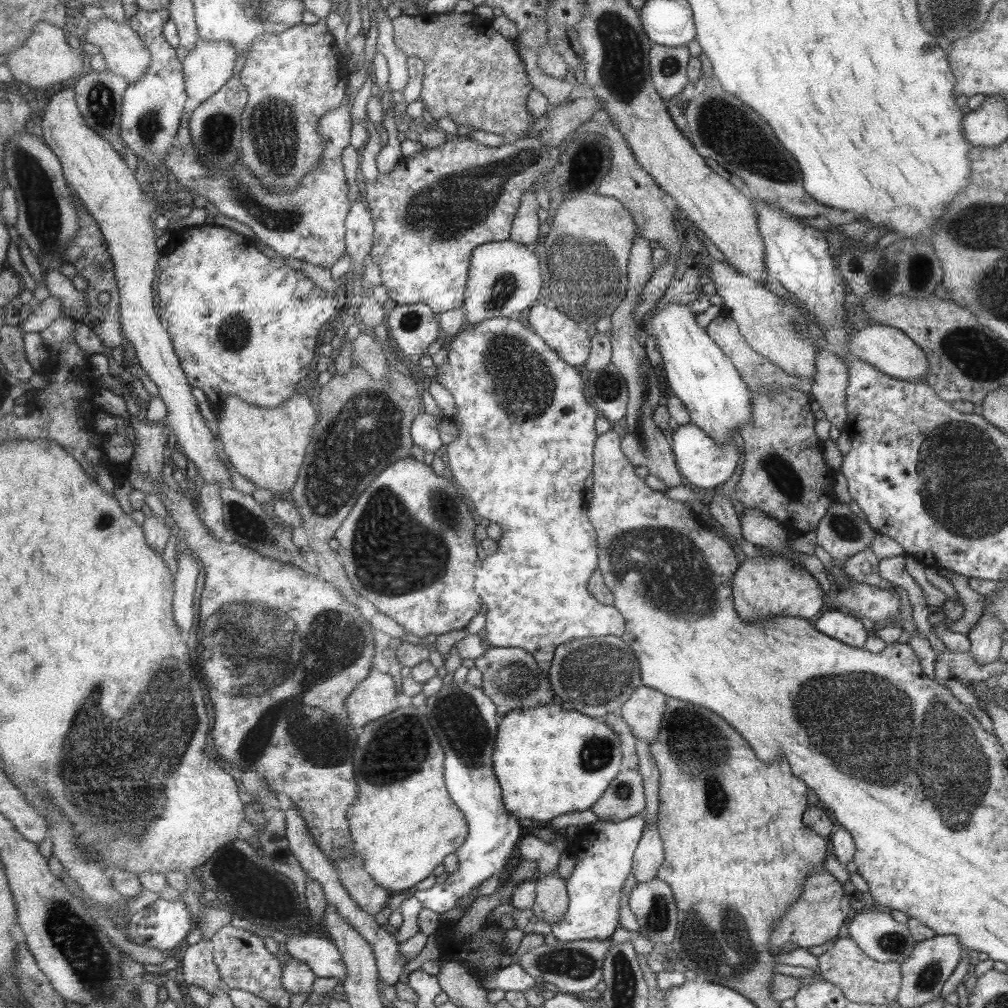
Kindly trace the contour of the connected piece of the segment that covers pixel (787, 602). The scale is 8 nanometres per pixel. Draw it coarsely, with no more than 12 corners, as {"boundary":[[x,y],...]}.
{"boundary":[[765,553],[733,580],[739,617],[807,620],[823,606],[804,568]]}

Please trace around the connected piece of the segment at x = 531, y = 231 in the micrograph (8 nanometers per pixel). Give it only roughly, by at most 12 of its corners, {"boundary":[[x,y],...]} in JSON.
{"boundary":[[546,177],[523,191],[508,239],[528,245],[537,238],[535,190]]}

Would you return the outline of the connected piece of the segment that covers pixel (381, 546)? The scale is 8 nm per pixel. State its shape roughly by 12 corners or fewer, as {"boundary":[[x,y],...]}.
{"boundary":[[411,455],[334,534],[353,590],[422,640],[463,629],[477,548]]}

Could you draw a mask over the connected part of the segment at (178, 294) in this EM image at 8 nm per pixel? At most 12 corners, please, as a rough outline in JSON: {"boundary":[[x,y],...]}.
{"boundary":[[182,227],[156,306],[187,384],[276,408],[313,370],[321,288]]}

